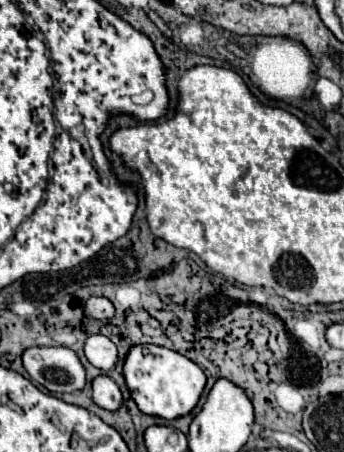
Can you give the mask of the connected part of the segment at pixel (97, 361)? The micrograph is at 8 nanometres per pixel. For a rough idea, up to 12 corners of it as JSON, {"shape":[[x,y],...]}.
{"shape":[[90,334],[84,342],[88,362],[100,370],[116,364],[110,338]]}

